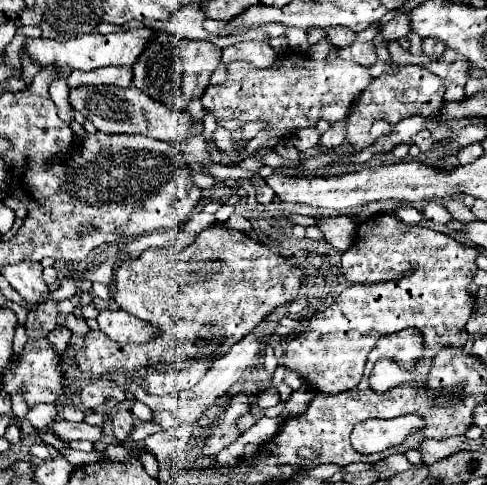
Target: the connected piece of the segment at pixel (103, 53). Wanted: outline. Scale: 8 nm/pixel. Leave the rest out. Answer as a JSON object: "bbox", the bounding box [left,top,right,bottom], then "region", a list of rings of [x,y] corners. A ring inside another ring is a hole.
{"bbox":[24,29,154,71],"region":[[[130,29],[122,33],[110,33],[110,35],[100,35],[100,33],[88,33],[88,35],[78,35],[76,39],[70,41],[52,41],[52,39],[28,39],[24,45],[24,51],[30,55],[30,59],[42,67],[62,63],[70,65],[72,69],[80,71],[92,71],[98,67],[132,67],[136,59],[144,53],[144,47],[152,39],[154,31],[152,29]]]}

